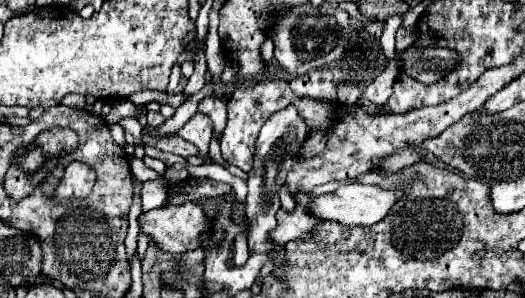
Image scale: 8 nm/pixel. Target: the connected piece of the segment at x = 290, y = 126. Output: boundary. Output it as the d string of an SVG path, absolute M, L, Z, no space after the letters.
M292 105L274 113L260 129L260 135L256 141L254 167L248 173L246 217L250 221L250 233L248 233L250 251L268 251L268 247L272 247L272 243L268 243L268 231L272 231L272 227L276 227L274 215L280 209L280 187L282 187L290 167L298 161L296 153L300 151L306 135L308 135L308 127Z

